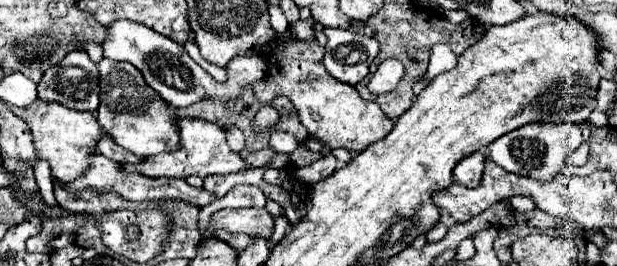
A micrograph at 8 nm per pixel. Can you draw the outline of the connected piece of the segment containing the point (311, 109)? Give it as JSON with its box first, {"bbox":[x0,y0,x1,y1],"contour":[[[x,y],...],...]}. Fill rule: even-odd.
{"bbox":[252,31,394,153],"contour":[[[286,31],[272,43],[264,45],[262,55],[268,61],[268,73],[262,81],[252,85],[256,99],[262,103],[272,103],[274,97],[288,97],[308,133],[316,139],[322,139],[326,145],[330,145],[330,149],[346,147],[348,151],[360,153],[392,131],[394,123],[380,111],[374,101],[364,101],[356,87],[336,81],[324,69],[324,47],[320,47],[318,41],[302,41]]]}

